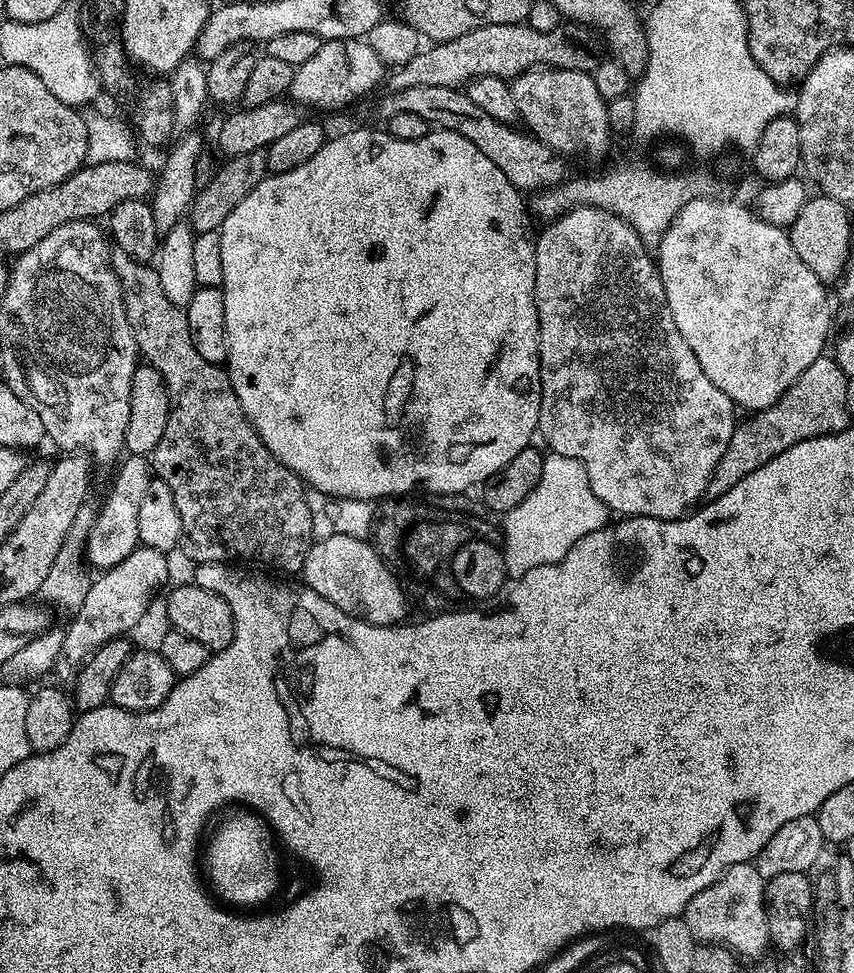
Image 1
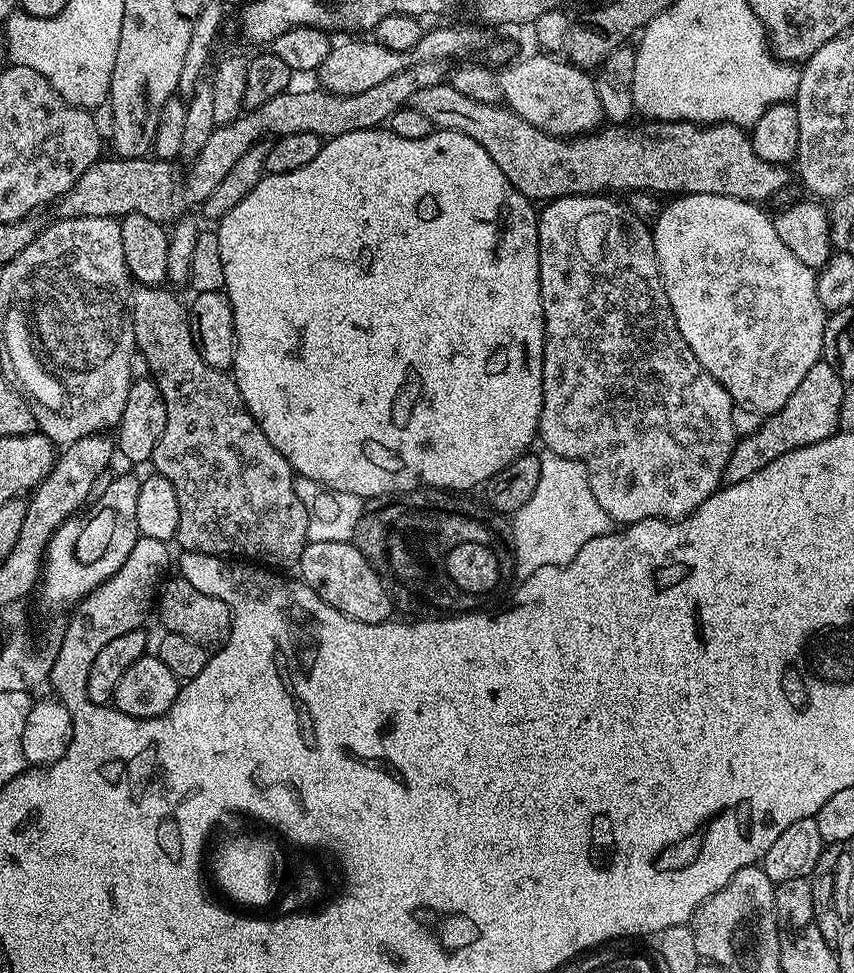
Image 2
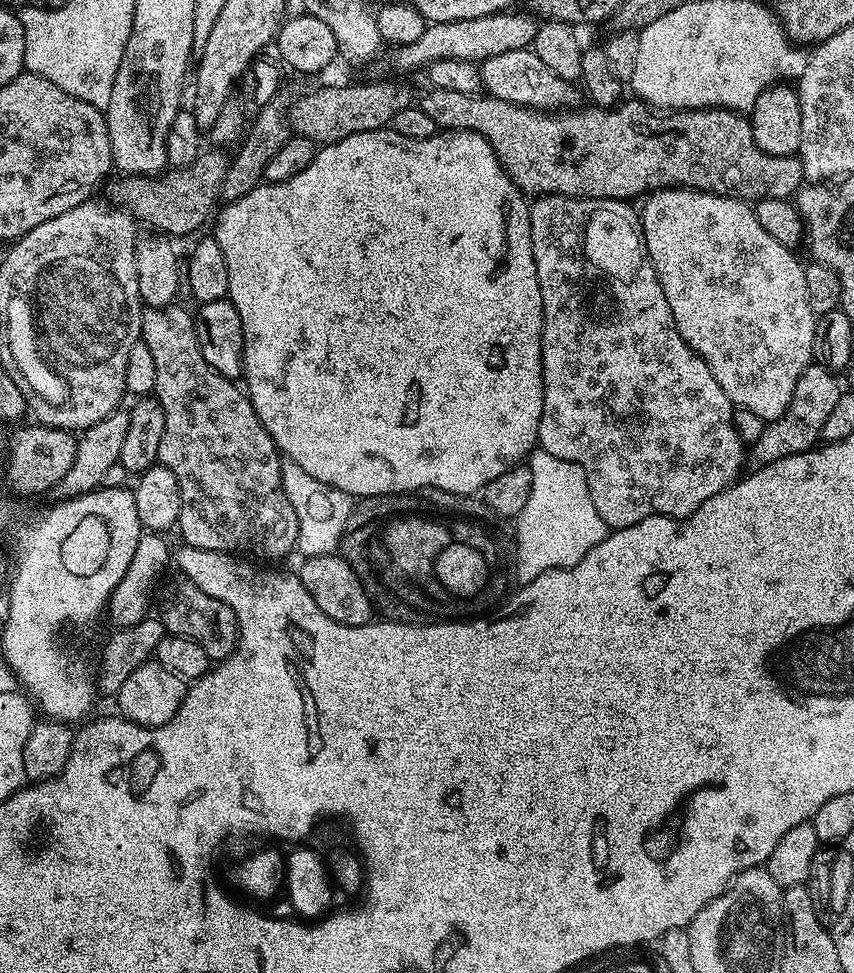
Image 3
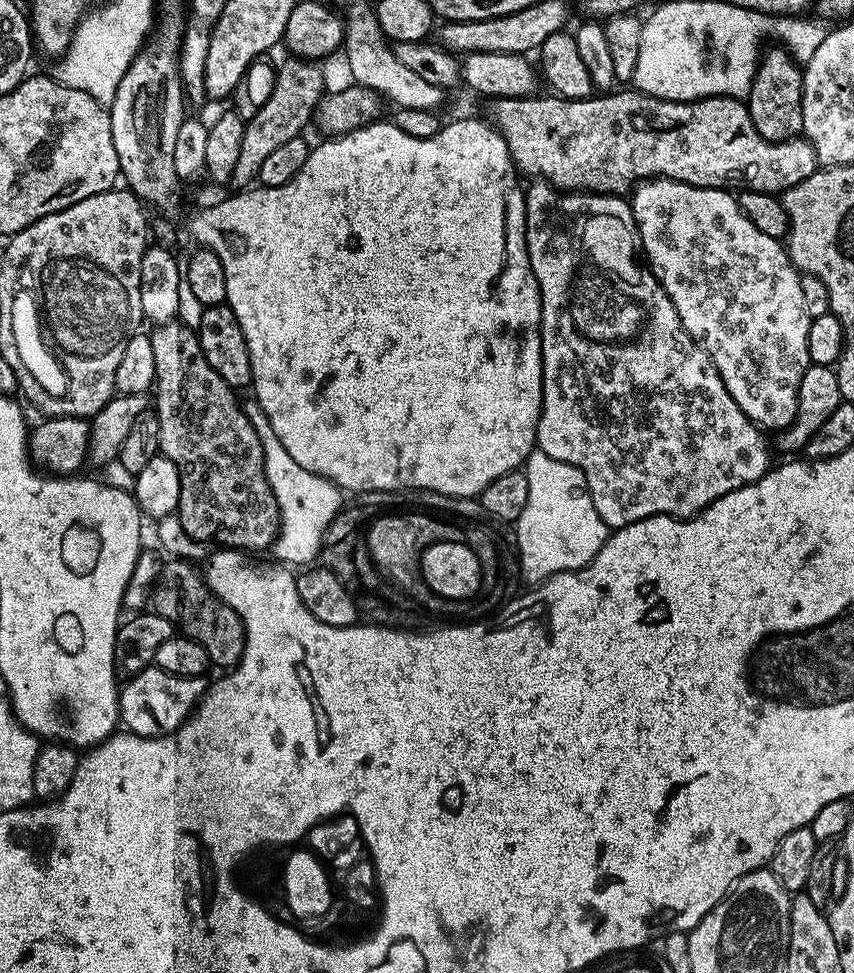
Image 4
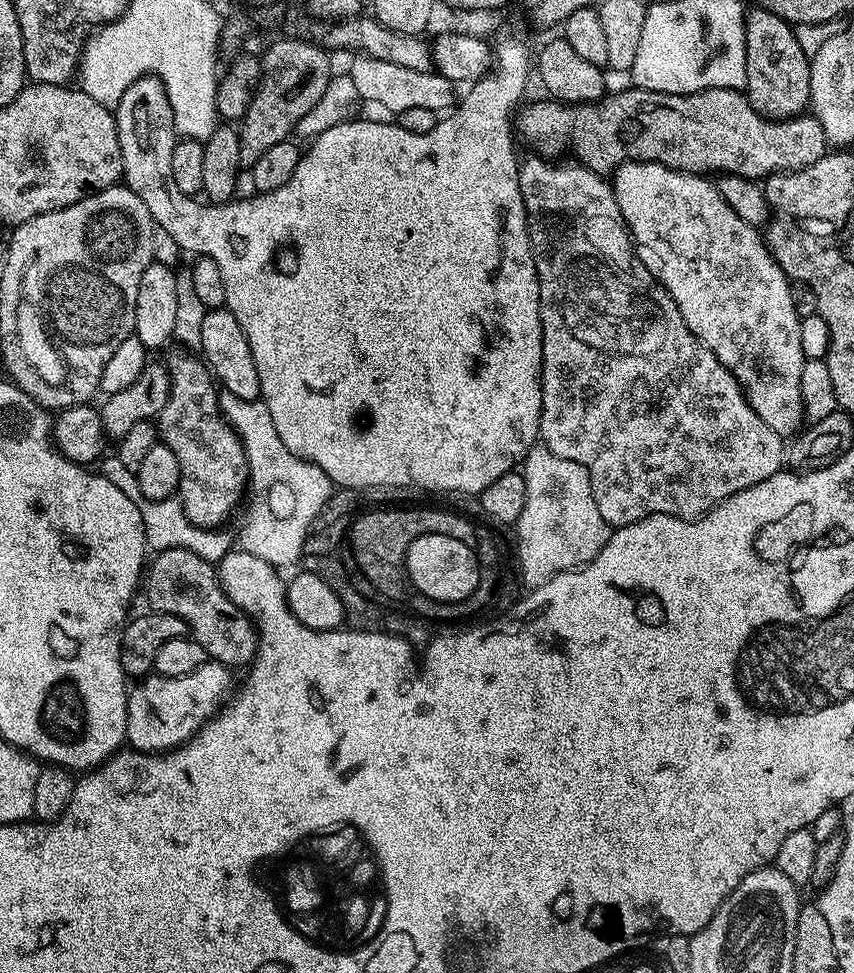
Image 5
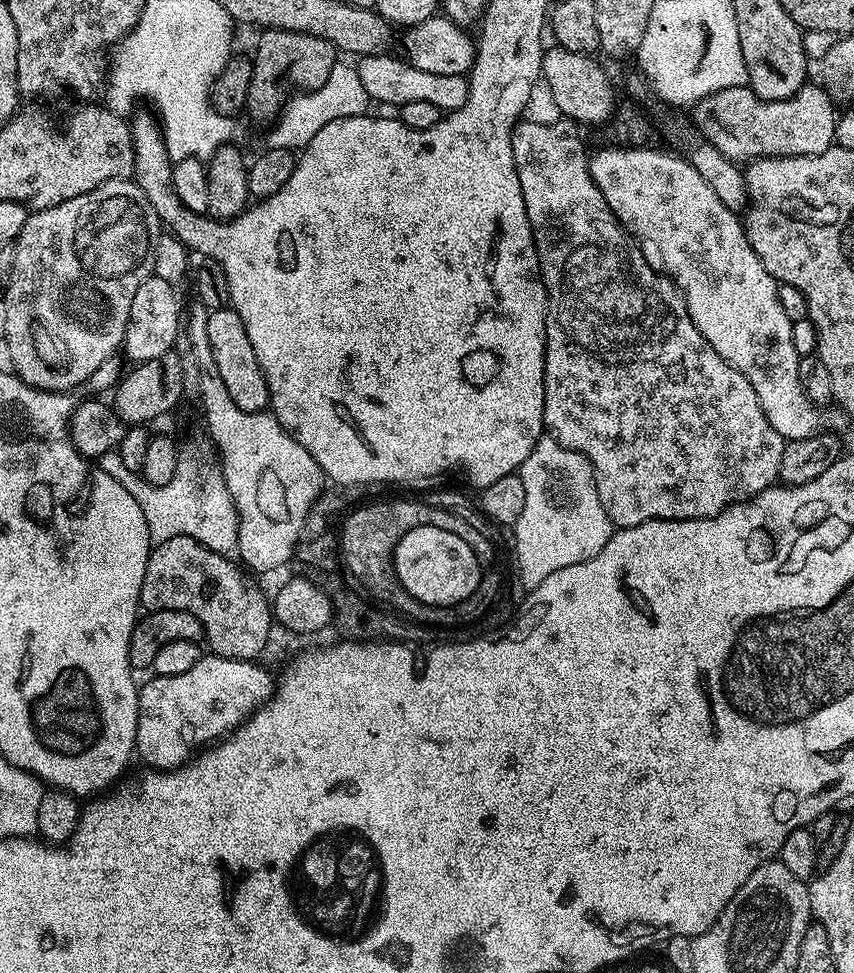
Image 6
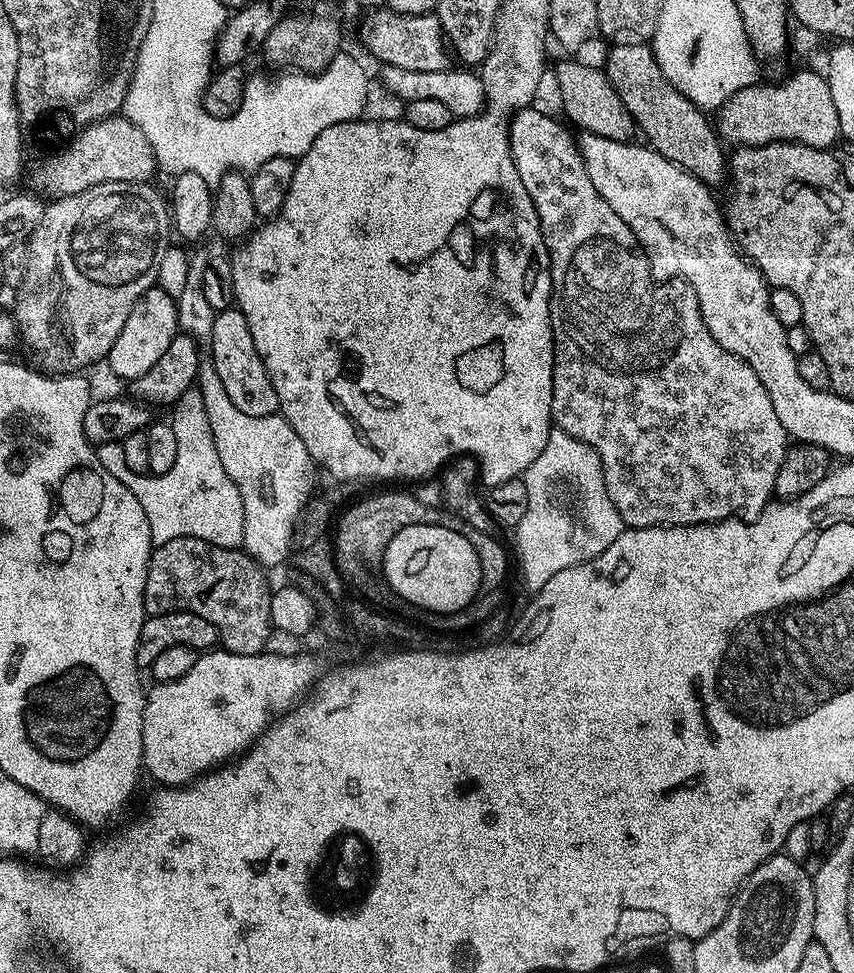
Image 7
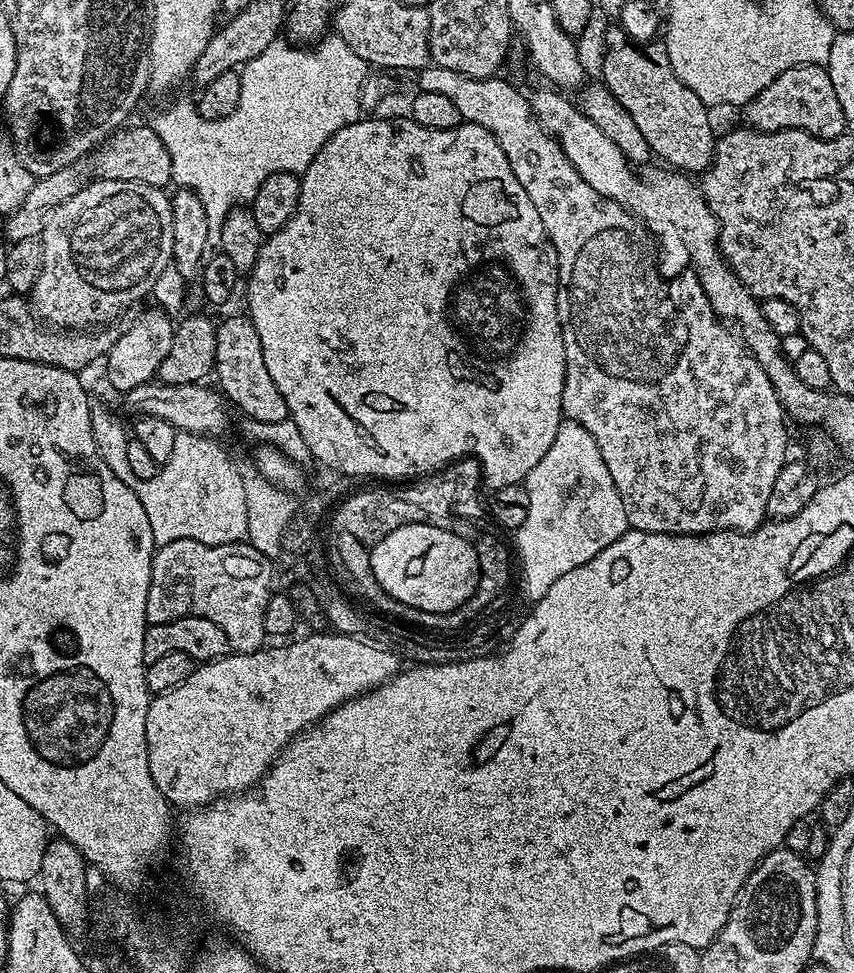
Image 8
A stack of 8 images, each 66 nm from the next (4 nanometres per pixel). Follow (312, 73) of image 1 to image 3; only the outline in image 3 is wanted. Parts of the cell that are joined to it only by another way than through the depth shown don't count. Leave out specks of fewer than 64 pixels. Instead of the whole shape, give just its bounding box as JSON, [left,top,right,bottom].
[392,10,537,72]

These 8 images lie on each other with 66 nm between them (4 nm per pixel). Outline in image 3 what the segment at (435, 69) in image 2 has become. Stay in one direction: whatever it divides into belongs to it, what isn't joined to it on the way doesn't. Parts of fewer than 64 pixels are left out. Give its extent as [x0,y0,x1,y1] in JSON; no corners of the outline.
[111,80,414,238]

